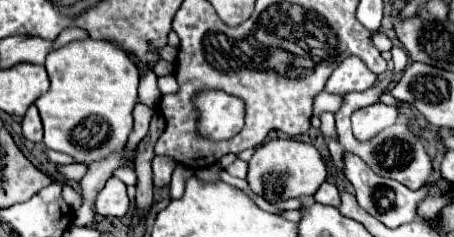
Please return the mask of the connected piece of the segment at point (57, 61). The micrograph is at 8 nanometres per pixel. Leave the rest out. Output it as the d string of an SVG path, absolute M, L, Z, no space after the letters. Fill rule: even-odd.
M82 39L46 57L50 89L36 101L44 123L44 145L72 155L78 163L98 161L126 145L132 109L138 101L138 69L122 49L108 41ZM90 135L96 147L90 147Z

